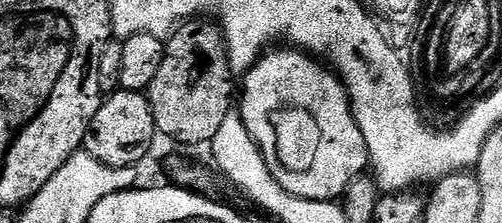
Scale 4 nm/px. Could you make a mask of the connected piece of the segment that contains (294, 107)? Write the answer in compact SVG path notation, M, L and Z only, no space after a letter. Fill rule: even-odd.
M275 47L270 51L264 52L263 56L255 66L245 74L241 81L241 101L243 97L243 109L241 116L249 135L257 143L273 179L281 183L285 191L289 191L292 197L303 197L306 201L317 201L320 203L331 203L336 199L342 198L347 189L358 177L364 176L366 167L369 165L369 150L365 147L365 135L361 135L361 127L357 127L355 117L351 113L351 103L347 96L347 89L338 76L322 60L316 59L312 54L298 47Z

